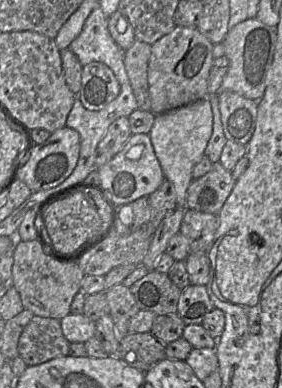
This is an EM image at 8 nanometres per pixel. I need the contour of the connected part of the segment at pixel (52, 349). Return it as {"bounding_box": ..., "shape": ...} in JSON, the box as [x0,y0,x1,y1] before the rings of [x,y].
{"bounding_box":[18,315,70,366],"shape":[[[34,315],[18,342],[18,354],[28,366],[39,365],[70,354],[70,342],[63,334],[61,320]]]}

